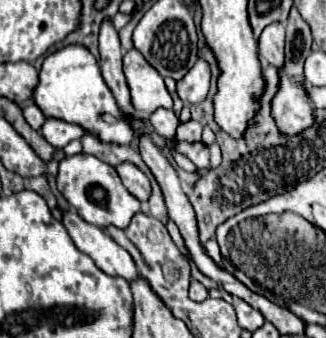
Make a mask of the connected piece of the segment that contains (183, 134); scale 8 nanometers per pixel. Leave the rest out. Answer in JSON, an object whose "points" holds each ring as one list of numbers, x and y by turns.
{"points":[[196,120,180,124,176,132,176,138,184,142,200,142,200,136,202,136,202,124,198,124]]}

